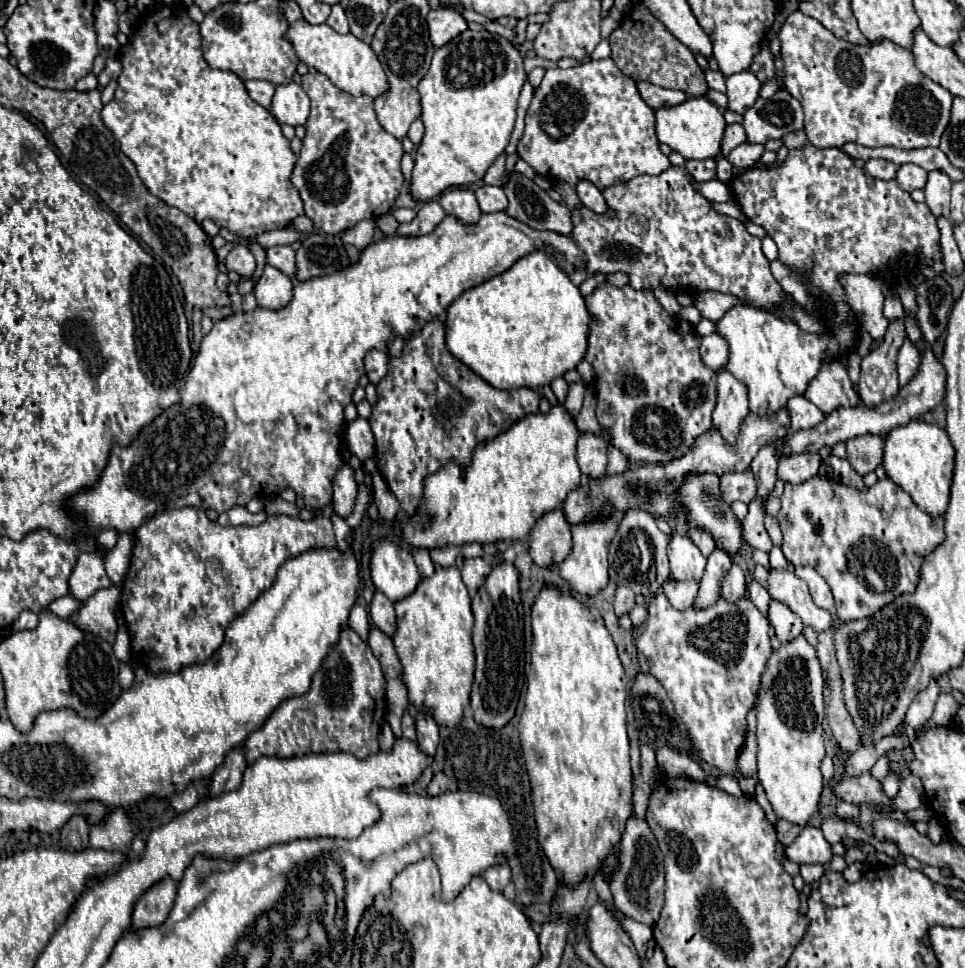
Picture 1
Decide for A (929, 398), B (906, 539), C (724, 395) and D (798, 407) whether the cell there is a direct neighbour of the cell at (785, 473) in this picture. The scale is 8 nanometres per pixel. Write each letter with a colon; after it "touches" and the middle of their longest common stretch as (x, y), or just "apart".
A: touches (799, 453)
B: touches (802, 481)
C: apart
D: apart

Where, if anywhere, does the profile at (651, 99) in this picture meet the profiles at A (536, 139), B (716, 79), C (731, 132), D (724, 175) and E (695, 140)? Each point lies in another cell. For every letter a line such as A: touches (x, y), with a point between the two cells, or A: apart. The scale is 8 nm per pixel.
A: touches (643, 99)
B: apart
C: apart
D: apart
E: touches (672, 105)

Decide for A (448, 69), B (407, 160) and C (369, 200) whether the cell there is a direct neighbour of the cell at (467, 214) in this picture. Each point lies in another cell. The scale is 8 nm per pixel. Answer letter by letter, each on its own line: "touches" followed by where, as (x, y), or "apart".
A: touches (448, 189)
B: apart
C: apart

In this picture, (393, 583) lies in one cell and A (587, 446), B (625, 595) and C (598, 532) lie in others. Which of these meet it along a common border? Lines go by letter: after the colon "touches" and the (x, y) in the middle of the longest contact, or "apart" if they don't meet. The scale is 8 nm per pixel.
A: apart
B: apart
C: apart

